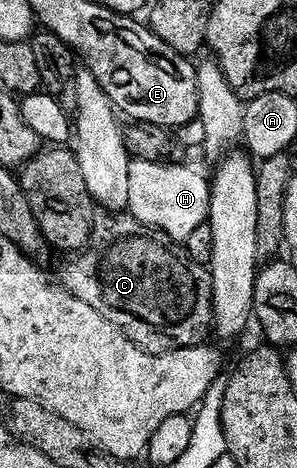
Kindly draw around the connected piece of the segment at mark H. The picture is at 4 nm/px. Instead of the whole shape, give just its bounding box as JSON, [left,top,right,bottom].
[128,159,211,242]

